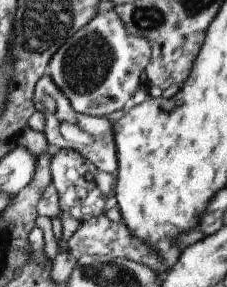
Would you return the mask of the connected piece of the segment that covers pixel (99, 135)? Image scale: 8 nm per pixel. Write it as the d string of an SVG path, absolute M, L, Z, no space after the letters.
M48 73L36 83L33 100L37 110L42 112L45 118L43 133L46 142L53 149L74 150L94 164L97 170L116 176L118 160L114 142L114 124L108 118L93 117L74 111L68 98L54 84Z

